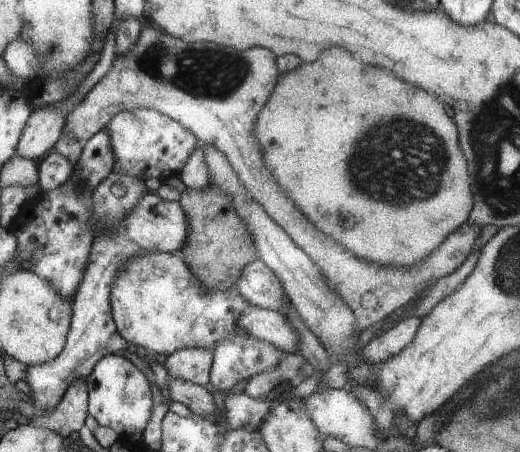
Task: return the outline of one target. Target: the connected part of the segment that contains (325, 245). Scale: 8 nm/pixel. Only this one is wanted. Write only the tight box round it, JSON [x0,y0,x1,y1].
[62,19,482,334]

